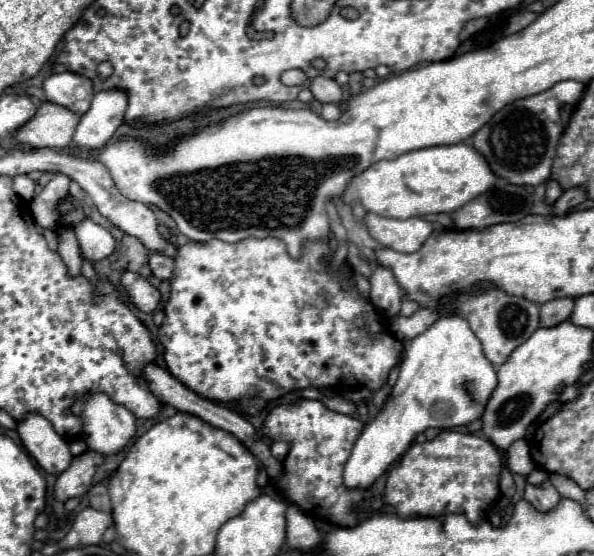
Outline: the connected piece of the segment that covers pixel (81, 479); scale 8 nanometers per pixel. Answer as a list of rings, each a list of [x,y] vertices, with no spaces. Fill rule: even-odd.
[[[86,451],[80,457],[74,457],[72,465],[58,475],[54,485],[54,495],[58,501],[66,501],[72,497],[82,497],[92,485],[96,467],[102,463],[102,455],[96,451]]]

